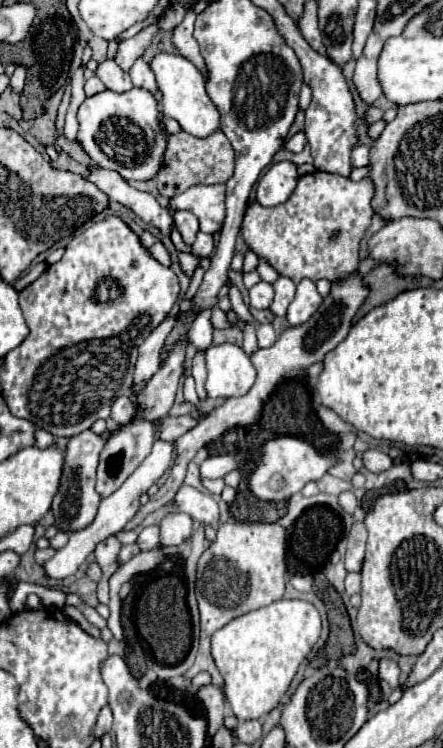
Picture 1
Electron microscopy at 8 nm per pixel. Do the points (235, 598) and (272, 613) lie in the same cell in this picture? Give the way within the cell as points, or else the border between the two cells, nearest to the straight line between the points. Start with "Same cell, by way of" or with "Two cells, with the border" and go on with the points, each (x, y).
Two cells, with the border (234, 619), (247, 614), (247, 612), (257, 610), (257, 608), (267, 606), (271, 602), (281, 600), (283, 597)

